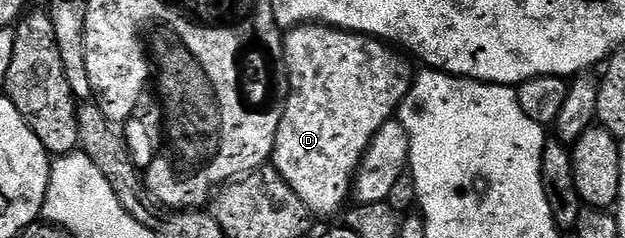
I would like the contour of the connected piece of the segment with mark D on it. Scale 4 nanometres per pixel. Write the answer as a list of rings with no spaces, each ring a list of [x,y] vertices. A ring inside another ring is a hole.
[[[305,22],[287,29],[283,37],[288,101],[282,122],[276,128],[270,164],[282,174],[282,178],[286,178],[290,190],[298,194],[313,217],[340,214],[349,203],[348,196],[350,200],[353,195],[356,172],[374,134],[397,115],[404,95],[412,86],[414,71],[406,61],[400,60],[401,53],[393,45],[374,36],[363,36],[360,32],[345,32],[343,28]]]

